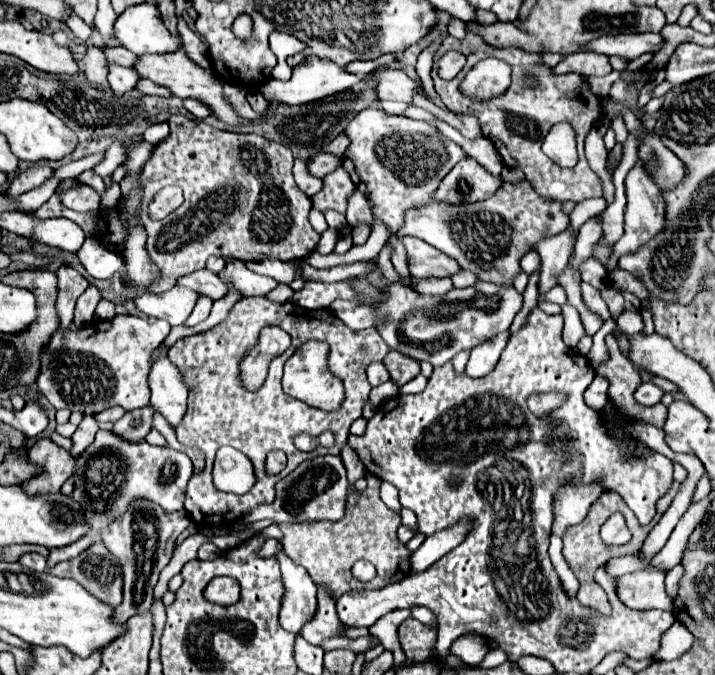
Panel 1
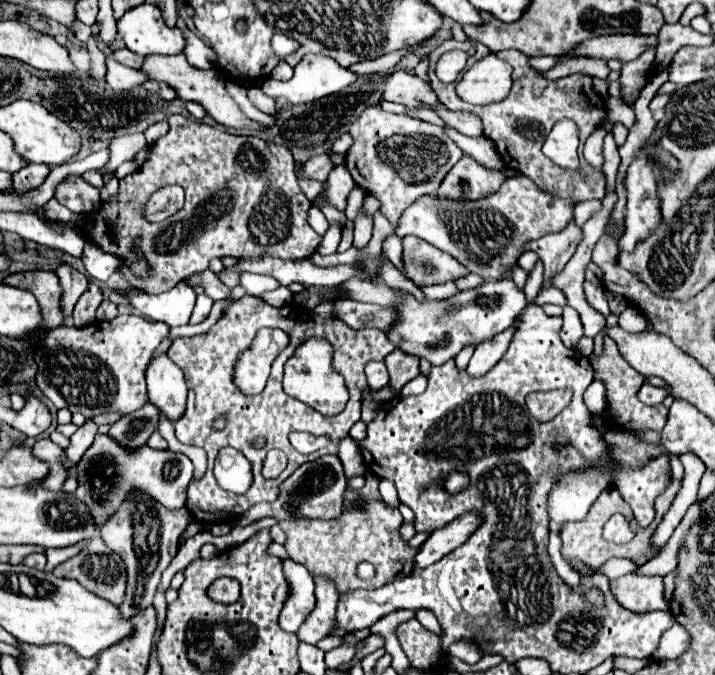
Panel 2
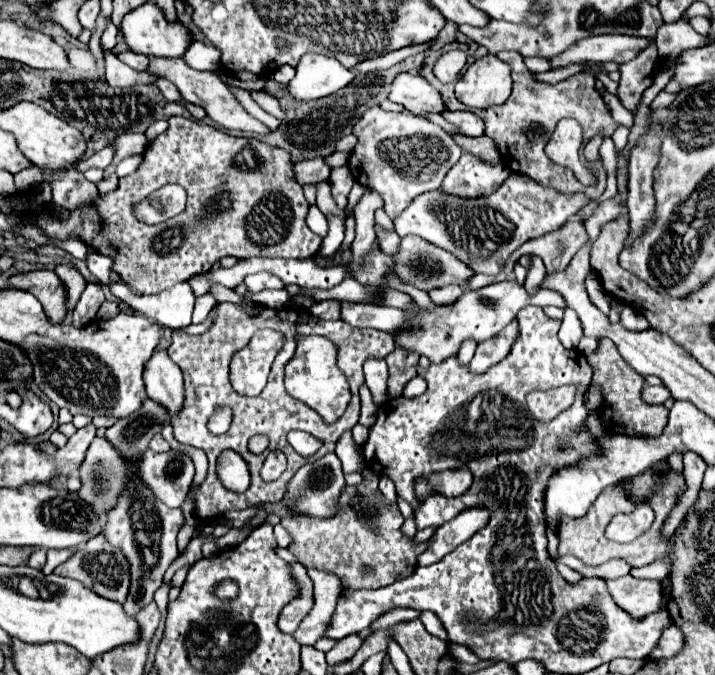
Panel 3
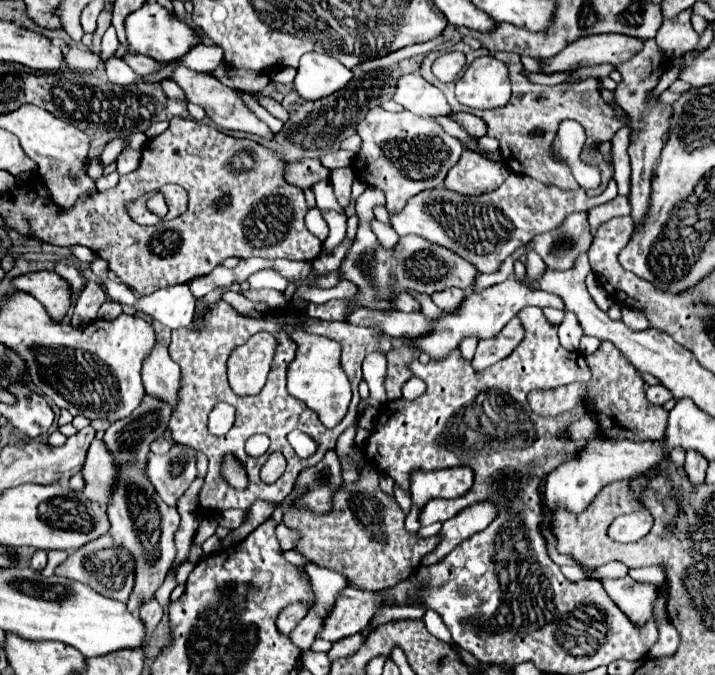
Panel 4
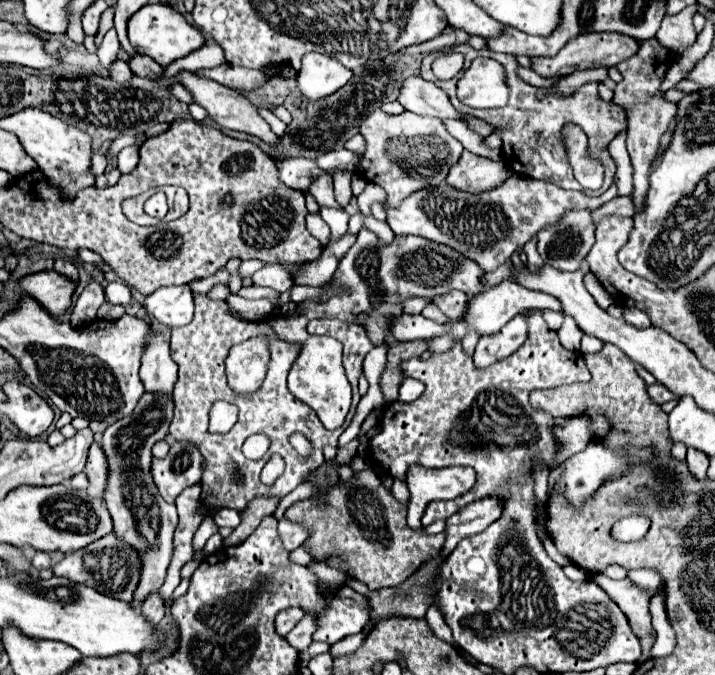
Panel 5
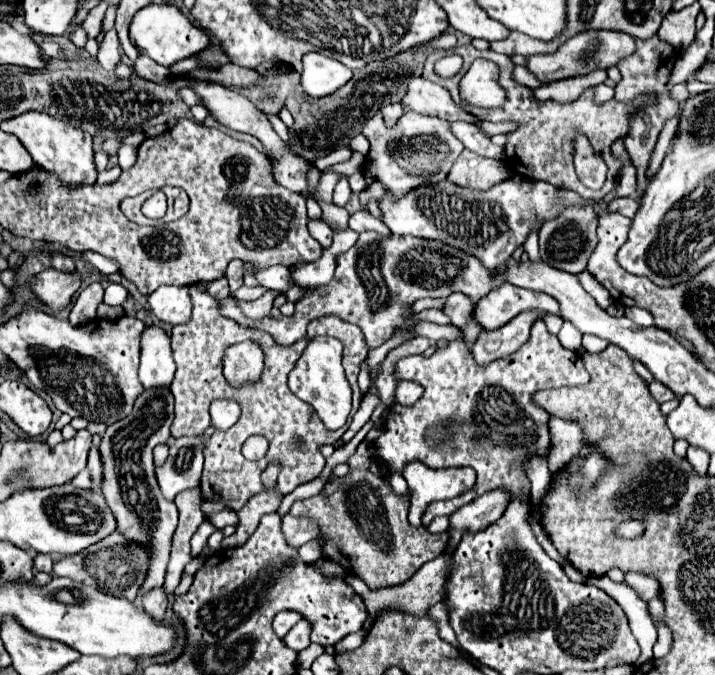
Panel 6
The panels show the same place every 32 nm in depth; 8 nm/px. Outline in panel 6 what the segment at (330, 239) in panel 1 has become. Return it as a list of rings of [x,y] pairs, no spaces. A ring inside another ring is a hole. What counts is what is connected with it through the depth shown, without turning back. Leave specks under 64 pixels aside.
[[[316,200],[320,204],[320,208],[324,210],[324,218],[334,224],[334,230],[344,230],[348,226],[348,212],[344,212],[344,208],[338,208],[334,204],[328,204],[328,202],[322,202],[322,200]]]

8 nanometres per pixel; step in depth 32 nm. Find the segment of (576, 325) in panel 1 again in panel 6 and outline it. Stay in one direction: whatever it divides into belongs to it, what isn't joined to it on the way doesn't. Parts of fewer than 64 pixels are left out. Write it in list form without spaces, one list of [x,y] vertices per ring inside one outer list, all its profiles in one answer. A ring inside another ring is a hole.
[[[564,322],[562,330],[560,330],[560,334],[558,334],[558,340],[560,340],[560,344],[562,344],[564,348],[568,348],[568,350],[578,350],[578,348],[580,348],[582,334],[576,332],[576,328],[572,328],[572,324]]]

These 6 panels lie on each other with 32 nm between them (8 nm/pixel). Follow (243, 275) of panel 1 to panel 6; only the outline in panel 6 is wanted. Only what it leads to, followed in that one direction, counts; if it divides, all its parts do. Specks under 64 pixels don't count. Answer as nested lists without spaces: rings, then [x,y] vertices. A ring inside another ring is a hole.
[[[274,266],[274,268],[266,268],[264,272],[256,274],[260,286],[264,288],[272,288],[272,290],[280,290],[286,292],[294,282],[290,276],[290,270],[284,266]]]

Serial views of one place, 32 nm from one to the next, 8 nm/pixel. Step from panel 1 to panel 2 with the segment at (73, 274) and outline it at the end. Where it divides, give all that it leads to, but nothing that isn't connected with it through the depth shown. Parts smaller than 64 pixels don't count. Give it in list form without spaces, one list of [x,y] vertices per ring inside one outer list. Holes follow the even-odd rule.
[[[62,264],[56,268],[56,276],[60,278],[60,286],[64,290],[62,294],[62,310],[64,310],[64,316],[68,318],[78,302],[78,298],[82,296],[82,292],[86,290],[88,286],[88,280],[84,274],[80,274],[78,270],[70,268],[68,264]]]

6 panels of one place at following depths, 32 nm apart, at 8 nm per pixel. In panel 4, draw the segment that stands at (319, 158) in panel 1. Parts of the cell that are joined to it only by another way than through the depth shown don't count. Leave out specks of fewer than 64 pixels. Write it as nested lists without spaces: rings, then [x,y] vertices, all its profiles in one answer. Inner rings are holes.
[[[302,158],[302,160],[284,164],[284,180],[302,190],[310,188],[314,182],[328,176],[330,176],[330,170],[326,170],[318,160],[312,160],[312,158]]]

